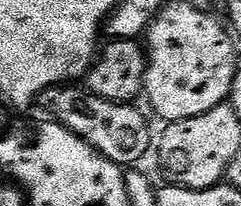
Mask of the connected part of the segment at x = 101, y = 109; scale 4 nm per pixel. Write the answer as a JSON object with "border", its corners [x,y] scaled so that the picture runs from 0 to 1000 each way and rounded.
{"border":[[[253,413],[245,422],[195,422],[178,451],[170,451],[158,471],[158,505],[166,500],[166,519],[174,534],[187,539],[195,573],[203,583],[228,587],[249,597],[278,636],[303,636],[315,660],[324,660],[340,684],[357,684],[386,714],[411,752],[436,752],[456,786],[465,791],[494,791],[502,801],[564,801],[581,767],[593,762],[598,748],[614,733],[614,709],[635,709],[639,694],[639,636],[631,655],[631,636],[614,621],[614,578],[606,563],[593,558],[589,544],[577,539],[577,515],[539,505],[539,500],[477,500],[473,490],[440,490],[423,471],[407,471],[402,461],[382,456],[378,442],[353,432],[344,417],[332,413]]]}

